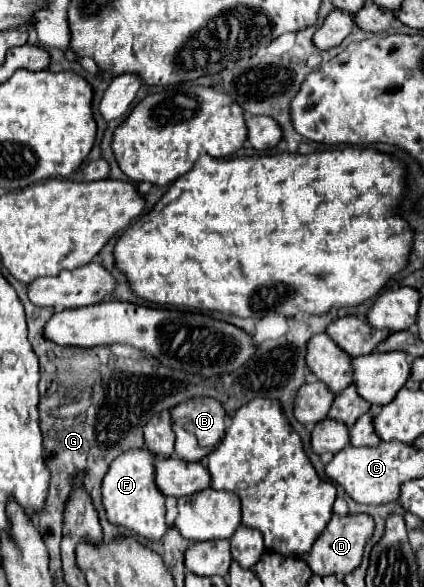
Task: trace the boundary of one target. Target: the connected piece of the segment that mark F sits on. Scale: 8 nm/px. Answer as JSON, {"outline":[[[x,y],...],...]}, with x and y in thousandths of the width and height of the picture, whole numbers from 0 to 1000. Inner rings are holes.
{"outline":[[[309,763],[281,773],[243,814],[238,842],[257,889],[285,893],[351,920],[375,920],[394,906],[389,845],[366,825],[366,773],[347,763]]]}

